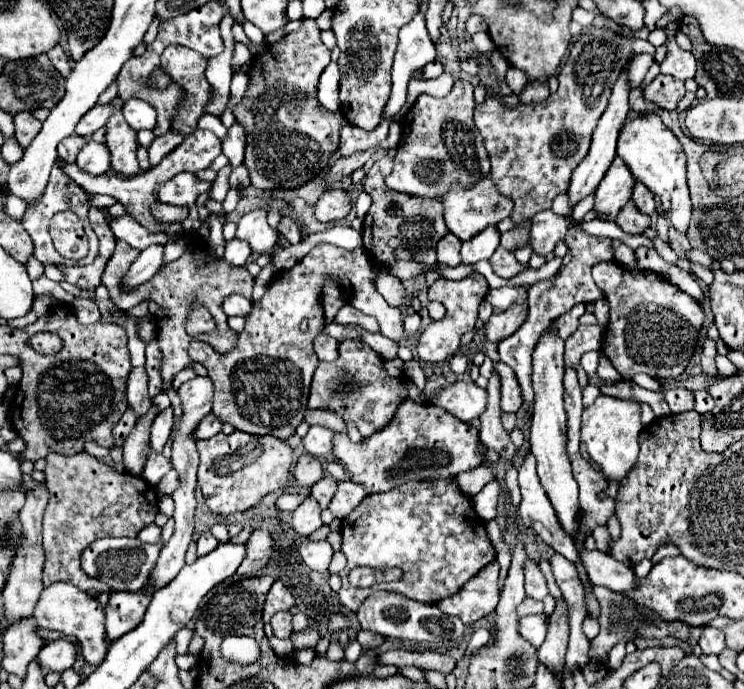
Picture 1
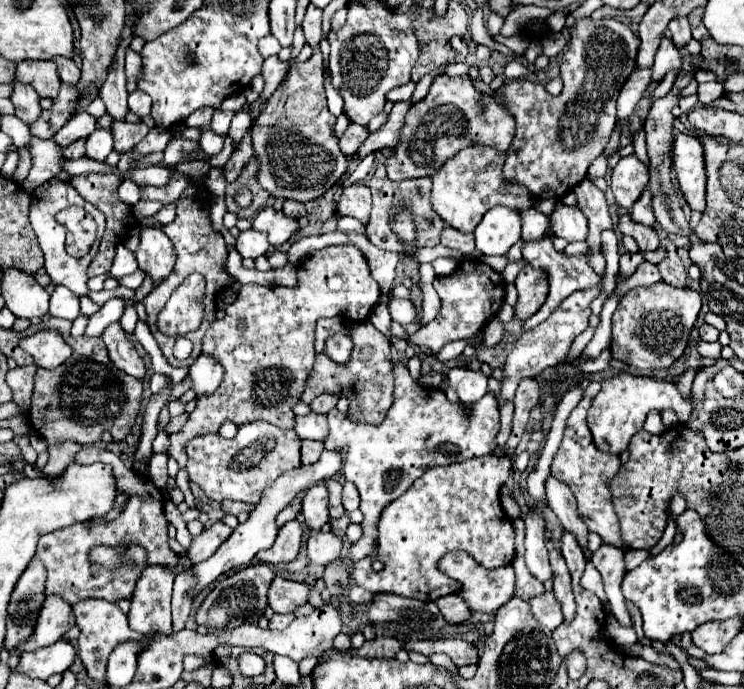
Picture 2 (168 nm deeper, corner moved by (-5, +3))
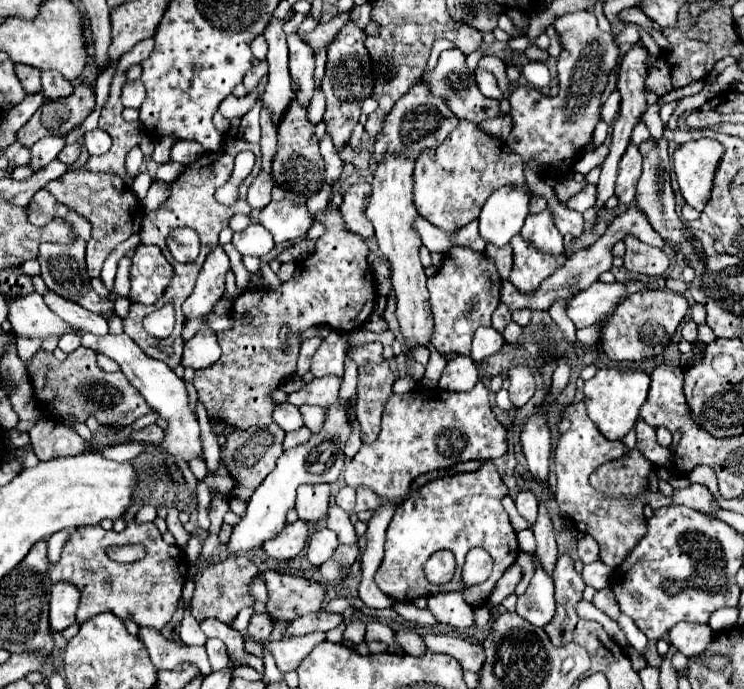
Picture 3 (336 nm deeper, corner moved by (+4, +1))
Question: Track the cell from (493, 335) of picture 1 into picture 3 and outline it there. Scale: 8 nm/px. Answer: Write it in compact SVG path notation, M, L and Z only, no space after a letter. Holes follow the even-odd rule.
M519 235L511 239L513 247L513 269L509 281L525 295L533 293L543 279L547 279L557 267L561 267L567 255L545 255L537 251L531 243L523 241Z

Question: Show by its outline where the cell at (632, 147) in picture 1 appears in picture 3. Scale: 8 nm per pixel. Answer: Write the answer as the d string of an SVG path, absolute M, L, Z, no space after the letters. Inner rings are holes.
M707 137L687 141L673 153L673 169L677 175L679 191L697 211L701 211L709 201L713 173L721 155L721 143Z

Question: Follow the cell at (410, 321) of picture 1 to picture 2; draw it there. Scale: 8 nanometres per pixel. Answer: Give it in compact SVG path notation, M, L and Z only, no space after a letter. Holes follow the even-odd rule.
M390 297L390 299L388 299L388 311L390 311L392 321L396 321L396 323L400 323L400 325L412 323L414 317L416 317L414 305L412 305L408 299L396 299L396 297Z

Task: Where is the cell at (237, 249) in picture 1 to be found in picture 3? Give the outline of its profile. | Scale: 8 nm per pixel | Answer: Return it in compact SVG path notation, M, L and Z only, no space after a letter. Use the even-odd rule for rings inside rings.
M253 223L249 225L245 231L241 233L235 233L233 235L233 241L235 249L241 253L241 255L253 255L253 257L263 257L267 255L271 249L273 249L273 237L271 233L261 227L259 223Z

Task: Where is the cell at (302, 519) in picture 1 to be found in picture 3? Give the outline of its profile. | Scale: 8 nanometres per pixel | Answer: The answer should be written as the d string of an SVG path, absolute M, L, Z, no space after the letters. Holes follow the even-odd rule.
M305 485L297 489L297 503L295 509L299 513L301 521L317 523L323 521L327 515L327 503L329 503L329 485Z

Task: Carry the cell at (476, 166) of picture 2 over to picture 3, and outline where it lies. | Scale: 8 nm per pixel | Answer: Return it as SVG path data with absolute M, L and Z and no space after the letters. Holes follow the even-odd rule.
M461 121L457 129L435 149L427 149L415 161L415 207L423 219L445 231L457 231L479 217L489 195L501 187L525 189L523 161L505 141L485 135L475 123Z

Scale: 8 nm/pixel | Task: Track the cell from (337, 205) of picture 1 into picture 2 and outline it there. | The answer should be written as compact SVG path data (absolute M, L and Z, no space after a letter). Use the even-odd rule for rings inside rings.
M354 183L344 187L342 199L338 203L340 215L350 215L358 219L362 225L368 225L370 219L370 189L362 183Z

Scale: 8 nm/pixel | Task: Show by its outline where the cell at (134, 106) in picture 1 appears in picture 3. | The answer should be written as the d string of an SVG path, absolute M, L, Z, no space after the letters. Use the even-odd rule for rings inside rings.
M131 81L131 83L123 85L123 91L121 91L123 107L139 109L141 103L143 103L143 99L145 99L145 87L141 85L141 81Z

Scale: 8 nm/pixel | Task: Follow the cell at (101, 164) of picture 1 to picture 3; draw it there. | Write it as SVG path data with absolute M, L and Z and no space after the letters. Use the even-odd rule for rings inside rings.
M93 129L93 131L85 133L83 143L85 143L89 155L103 155L111 147L111 137L105 131L101 131L101 129Z

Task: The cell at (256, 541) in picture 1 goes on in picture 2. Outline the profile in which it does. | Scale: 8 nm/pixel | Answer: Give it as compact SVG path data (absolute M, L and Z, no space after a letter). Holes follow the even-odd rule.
M288 521L286 525L280 527L280 533L278 533L274 545L270 549L258 553L256 559L262 563L270 563L270 565L294 561L300 551L300 545L302 545L302 535L304 535L302 523Z

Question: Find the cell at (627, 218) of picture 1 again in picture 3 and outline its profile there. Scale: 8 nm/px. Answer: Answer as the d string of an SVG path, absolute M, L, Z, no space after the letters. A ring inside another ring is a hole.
M627 235L625 239L627 253L625 253L625 267L629 271L641 273L641 275L663 275L669 267L669 257L655 247L649 247L641 241L637 241L633 235Z

